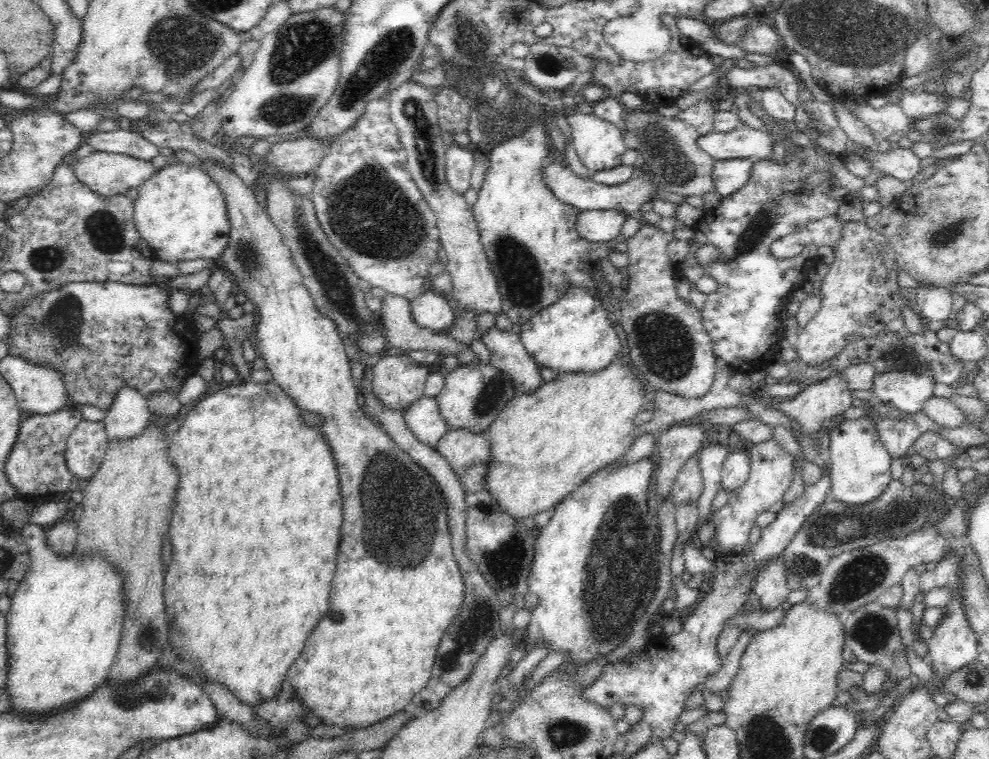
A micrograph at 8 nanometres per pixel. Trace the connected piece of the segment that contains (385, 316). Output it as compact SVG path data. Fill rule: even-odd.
M384 294L384 302L382 302L382 308L380 310L382 314L379 312L379 318L384 323L384 336L388 338L390 346L396 346L396 348L402 348L406 351L430 350L439 353L442 357L457 354L460 365L479 362L478 356L474 351L470 351L467 346L463 346L462 343L454 340L449 334L435 333L432 330L421 328L418 324L415 324L412 319L412 313L410 313L410 303L410 301L402 296Z

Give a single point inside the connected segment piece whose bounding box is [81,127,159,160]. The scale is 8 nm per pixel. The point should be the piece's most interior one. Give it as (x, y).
(122, 140)

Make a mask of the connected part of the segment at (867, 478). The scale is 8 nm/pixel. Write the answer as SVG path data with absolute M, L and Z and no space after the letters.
M864 414L856 419L844 418L829 429L828 474L831 477L833 498L846 504L860 504L874 500L892 480L890 475L891 454L881 443L873 417Z

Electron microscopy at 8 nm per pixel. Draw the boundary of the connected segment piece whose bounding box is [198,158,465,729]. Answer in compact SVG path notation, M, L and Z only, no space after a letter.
M198 158L198 161L217 182L226 199L230 232L217 263L233 280L236 292L242 291L259 314L254 336L263 366L272 372L273 380L294 405L304 411L317 412L323 418L319 428L333 452L339 474L343 499L342 538L328 614L342 614L344 618L322 618L318 622L300 658L288 670L286 682L324 723L342 728L366 728L404 710L412 697L426 686L442 634L462 606L464 577L453 555L447 504L429 472L416 464L376 421L364 415L361 393L352 376L351 360L338 335L338 327L334 320L318 310L292 259L291 250L283 243L281 232L267 210L256 200L254 190L233 168L209 158Z

